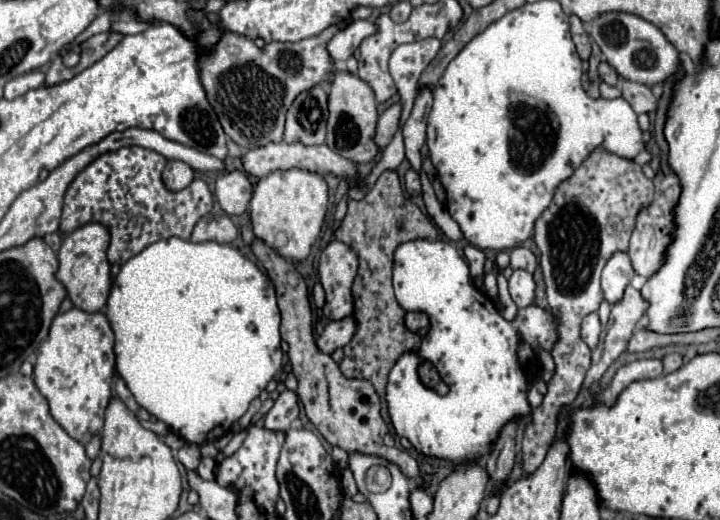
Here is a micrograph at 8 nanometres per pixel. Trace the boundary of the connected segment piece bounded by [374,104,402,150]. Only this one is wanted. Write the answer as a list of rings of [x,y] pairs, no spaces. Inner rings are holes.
[[[392,104],[392,106],[378,118],[374,142],[376,142],[376,146],[378,146],[380,150],[384,150],[384,148],[390,144],[390,140],[392,140],[392,136],[394,136],[394,132],[396,132],[398,120],[400,120],[400,110],[402,110],[400,104]]]

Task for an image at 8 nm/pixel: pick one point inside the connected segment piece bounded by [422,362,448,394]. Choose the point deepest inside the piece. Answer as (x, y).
(429, 375)

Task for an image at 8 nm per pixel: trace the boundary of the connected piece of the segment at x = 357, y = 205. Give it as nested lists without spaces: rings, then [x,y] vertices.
[[[386,170],[360,202],[348,200],[348,214],[342,226],[334,232],[334,238],[356,250],[360,258],[358,276],[352,286],[352,294],[356,294],[356,334],[344,346],[344,360],[340,370],[346,378],[370,380],[384,402],[388,372],[402,352],[418,350],[420,346],[420,336],[412,330],[406,330],[406,310],[402,310],[402,306],[396,302],[392,290],[392,254],[402,242],[418,238],[436,240],[436,226],[412,200],[404,198],[398,172]]]

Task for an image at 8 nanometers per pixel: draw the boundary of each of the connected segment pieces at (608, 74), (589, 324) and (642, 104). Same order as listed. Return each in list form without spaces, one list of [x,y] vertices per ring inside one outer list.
[[[602,60],[602,62],[600,62],[600,66],[598,66],[598,74],[600,74],[600,78],[602,78],[606,84],[616,86],[616,82],[618,82],[618,74],[616,74],[616,70],[614,70],[614,68],[610,68],[604,60]]]
[[[596,312],[588,314],[588,316],[582,320],[582,340],[588,344],[588,348],[590,348],[590,350],[594,350],[594,348],[596,348],[600,332],[602,332],[602,326],[600,326],[598,314],[596,314]]]
[[[622,78],[622,80],[618,82],[618,88],[622,90],[622,98],[632,106],[632,110],[634,110],[636,114],[656,110],[656,102],[658,102],[658,100],[654,98],[650,86]]]

